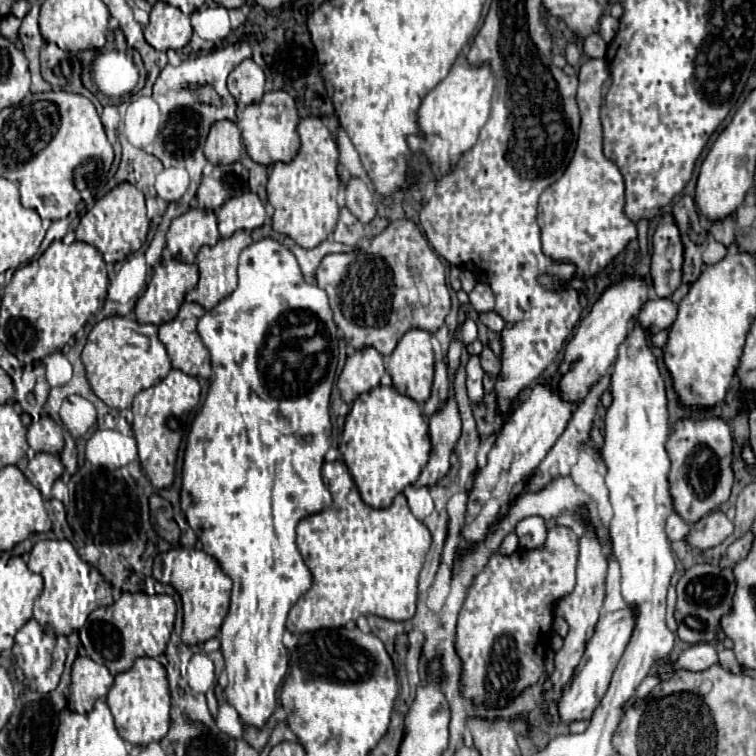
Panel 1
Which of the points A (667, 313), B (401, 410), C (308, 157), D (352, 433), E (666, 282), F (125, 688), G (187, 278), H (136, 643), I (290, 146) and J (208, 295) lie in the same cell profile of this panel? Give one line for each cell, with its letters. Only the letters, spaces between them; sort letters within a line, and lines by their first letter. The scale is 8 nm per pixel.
A
B D
C
E
F
G
H
I
J

